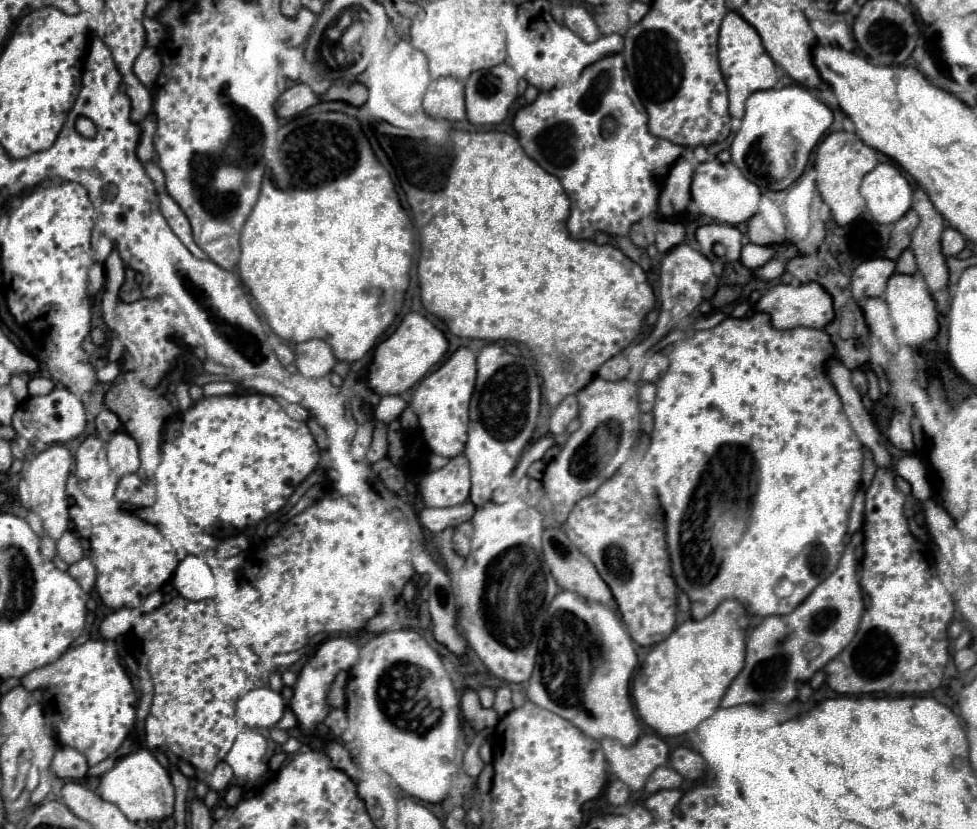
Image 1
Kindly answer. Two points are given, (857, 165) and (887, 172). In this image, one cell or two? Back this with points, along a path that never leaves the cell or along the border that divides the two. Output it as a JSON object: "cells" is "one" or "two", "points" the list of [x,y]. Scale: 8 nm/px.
{"cells":"two","points":[[858,220],[861,211],[865,209],[865,198],[860,192],[861,183],[865,175],[870,173],[877,165]]}

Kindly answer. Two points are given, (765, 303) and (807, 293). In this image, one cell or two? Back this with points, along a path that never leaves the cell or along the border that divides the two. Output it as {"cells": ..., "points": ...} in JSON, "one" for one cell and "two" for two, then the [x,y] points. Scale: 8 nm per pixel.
{"cells":"one","points":[[773,295]]}

